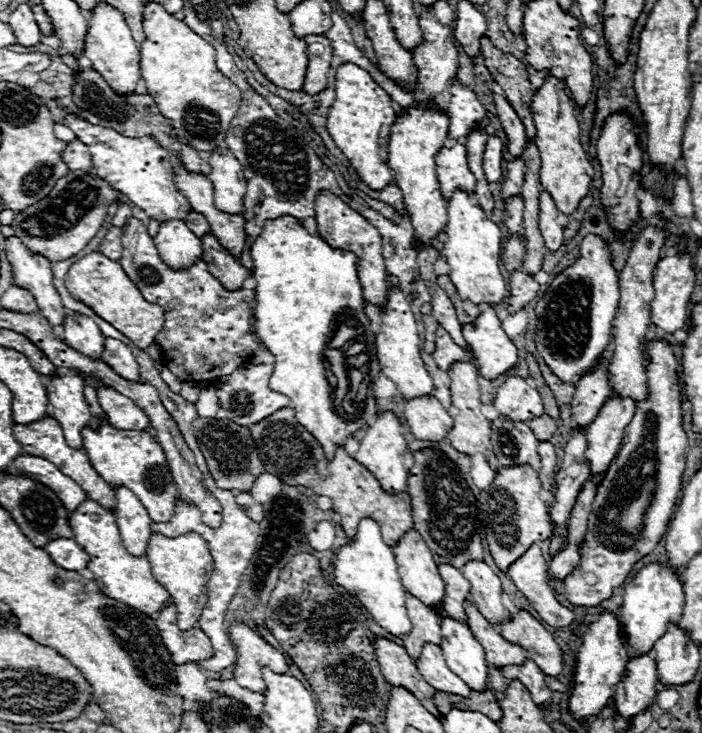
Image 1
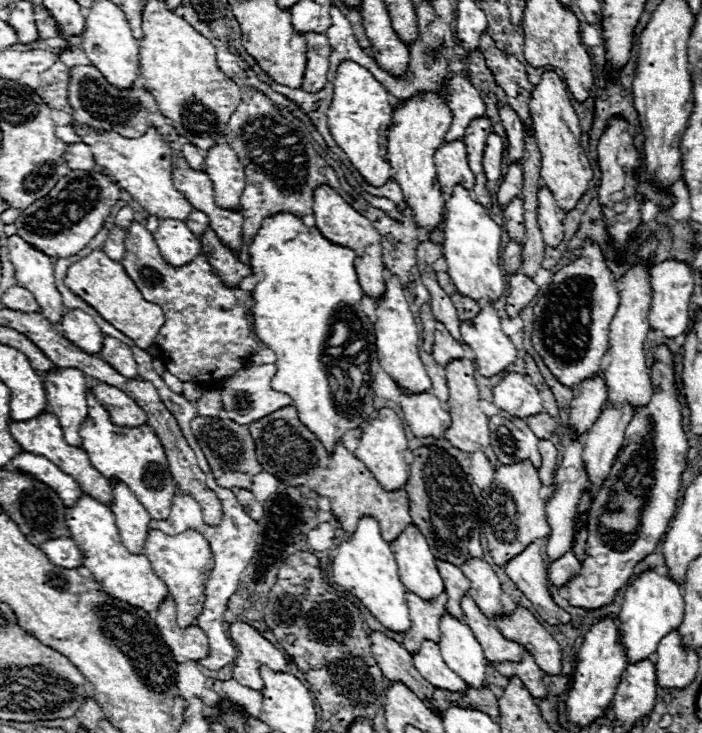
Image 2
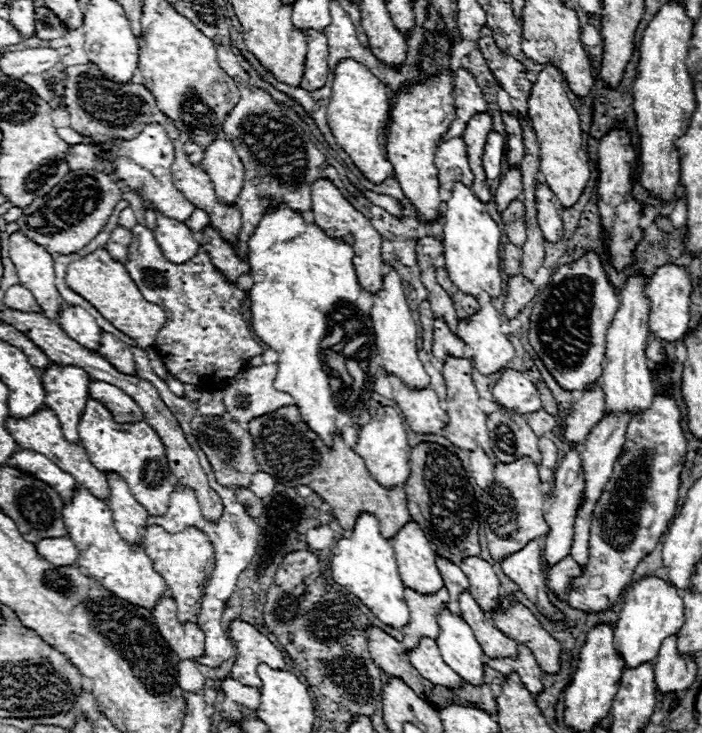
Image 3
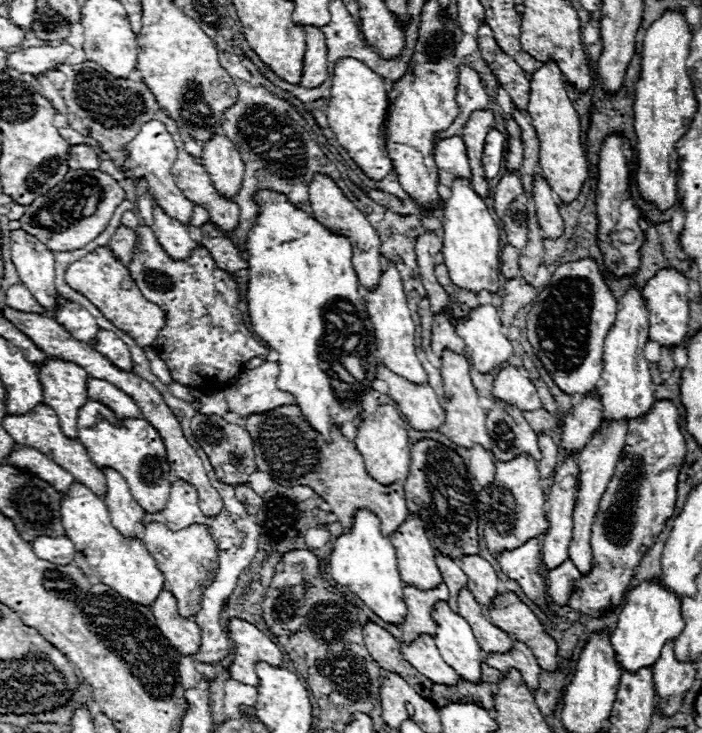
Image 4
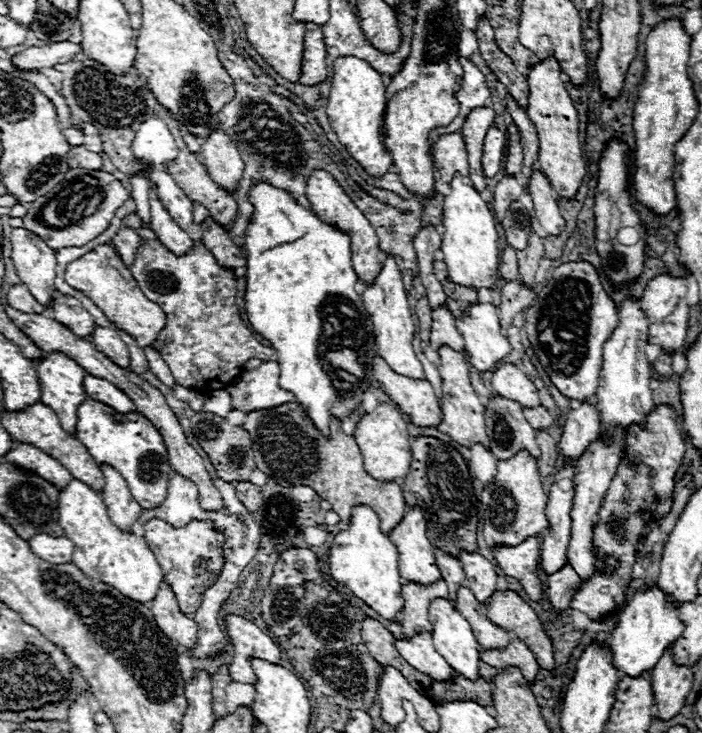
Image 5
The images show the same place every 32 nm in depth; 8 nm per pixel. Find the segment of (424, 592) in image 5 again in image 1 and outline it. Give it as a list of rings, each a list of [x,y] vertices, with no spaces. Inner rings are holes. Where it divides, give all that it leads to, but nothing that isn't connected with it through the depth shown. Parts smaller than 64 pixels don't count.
[[[410,594],[406,598],[406,608],[408,608],[410,622],[412,622],[412,632],[408,636],[404,636],[404,648],[410,654],[410,658],[416,662],[416,658],[422,652],[422,644],[430,642],[430,644],[440,646],[440,642],[442,642],[440,620],[434,610],[424,606],[418,598],[414,598]]]

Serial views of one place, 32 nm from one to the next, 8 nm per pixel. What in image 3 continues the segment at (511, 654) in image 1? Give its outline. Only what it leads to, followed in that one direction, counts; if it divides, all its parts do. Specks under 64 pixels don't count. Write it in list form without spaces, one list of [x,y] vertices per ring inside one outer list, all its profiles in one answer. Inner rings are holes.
[[[462,592],[462,596],[460,596],[460,610],[462,610],[462,618],[466,620],[466,624],[470,624],[470,628],[474,628],[474,636],[482,644],[482,650],[488,658],[514,656],[514,652],[518,652],[516,642],[506,638],[490,622],[490,618],[480,610],[476,600],[468,592]]]

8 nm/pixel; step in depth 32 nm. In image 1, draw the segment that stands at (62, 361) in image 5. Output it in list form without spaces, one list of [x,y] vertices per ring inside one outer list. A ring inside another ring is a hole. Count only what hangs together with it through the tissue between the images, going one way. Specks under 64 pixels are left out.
[[[68,370],[64,376],[50,376],[50,382],[44,382],[44,384],[46,384],[46,390],[48,390],[48,404],[54,408],[54,410],[50,410],[50,414],[62,426],[66,442],[72,448],[84,448],[82,428],[98,428],[98,418],[90,414],[90,408],[86,404],[84,392],[82,392],[84,380],[80,378],[80,374],[76,370]]]

